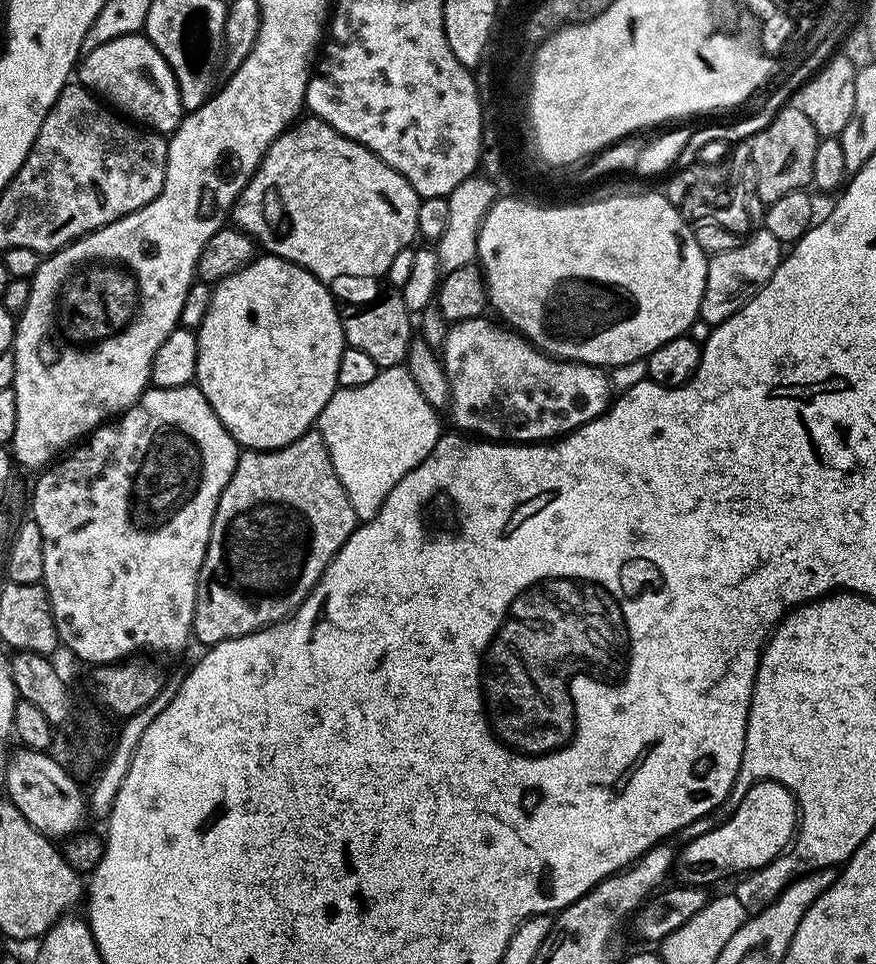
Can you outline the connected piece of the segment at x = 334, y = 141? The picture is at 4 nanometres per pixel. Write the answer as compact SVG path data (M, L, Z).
M309 115L307 117L308 120L304 119L297 119L291 128L287 128L268 147L262 162L258 166L258 170L249 178L248 185L244 187L242 194L236 200L236 205L231 210L231 223L239 228L240 231L252 237L253 241L265 253L281 256L283 260L289 260L290 263L306 269L310 274L314 274L318 279L325 282L340 280L343 276L349 276L352 280L372 280L375 276L380 276L380 278L387 277L390 270L390 262L394 262L394 258L398 255L398 250L406 250L413 247L414 241L412 239L417 239L419 230L418 212L422 197L416 193L414 186L410 186L410 182L406 182L406 178L401 172L386 166L386 162L382 162L382 158L378 158L378 154L366 150L366 146L362 146L358 142L338 134L338 130L334 130L334 126L322 122L317 116Z

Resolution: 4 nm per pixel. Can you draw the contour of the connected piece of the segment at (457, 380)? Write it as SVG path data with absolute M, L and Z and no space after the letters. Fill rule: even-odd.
M488 318L457 320L445 336L442 361L449 380L450 398L446 412L452 415L461 433L493 442L511 441L515 436L533 436L538 442L538 434L550 434L550 442L555 442L608 411L614 389L605 369L549 356L519 332L496 324L491 324Z

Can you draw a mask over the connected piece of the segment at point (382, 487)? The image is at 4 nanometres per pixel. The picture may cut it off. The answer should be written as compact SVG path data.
M404 366L381 368L367 386L337 387L322 410L318 431L330 450L330 462L334 462L357 521L375 518L390 490L431 456L442 435L436 416L437 409L426 402Z

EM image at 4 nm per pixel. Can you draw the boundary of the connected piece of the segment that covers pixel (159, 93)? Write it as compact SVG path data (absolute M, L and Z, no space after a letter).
M143 34L114 38L114 42L98 46L98 50L83 53L78 64L78 80L117 113L154 132L175 132L186 115L178 82L166 58L158 54L158 50Z

